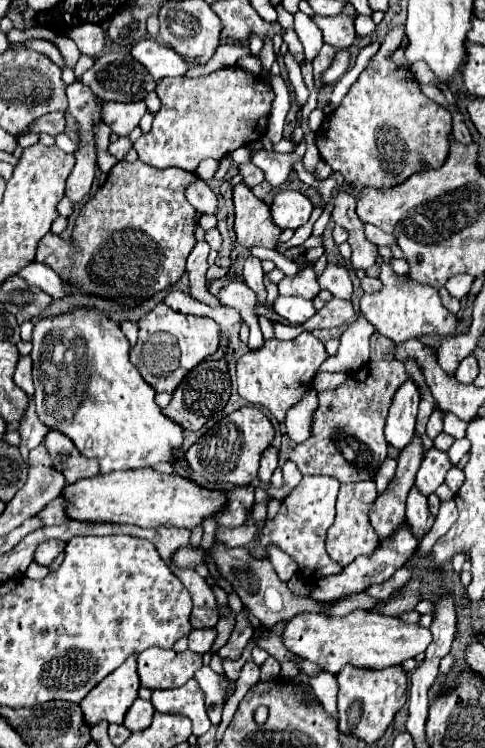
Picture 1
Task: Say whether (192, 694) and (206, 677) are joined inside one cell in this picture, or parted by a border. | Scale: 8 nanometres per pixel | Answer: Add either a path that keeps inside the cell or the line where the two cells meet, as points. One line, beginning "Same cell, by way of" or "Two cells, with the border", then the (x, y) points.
Two cells, with the border (194, 678), (196, 680), (196, 683), (199, 683), (201, 690), (203, 690), (204, 692), (207, 716), (209, 717), (209, 720), (211, 721), (212, 725)

